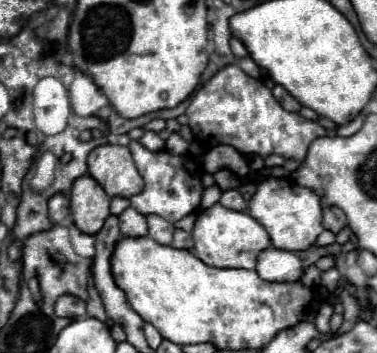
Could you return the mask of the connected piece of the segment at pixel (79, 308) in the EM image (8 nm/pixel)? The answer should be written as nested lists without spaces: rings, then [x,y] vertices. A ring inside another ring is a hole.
[[[60,296],[54,304],[54,310],[58,316],[76,320],[76,318],[82,318],[86,314],[86,302],[76,298],[76,296]]]

